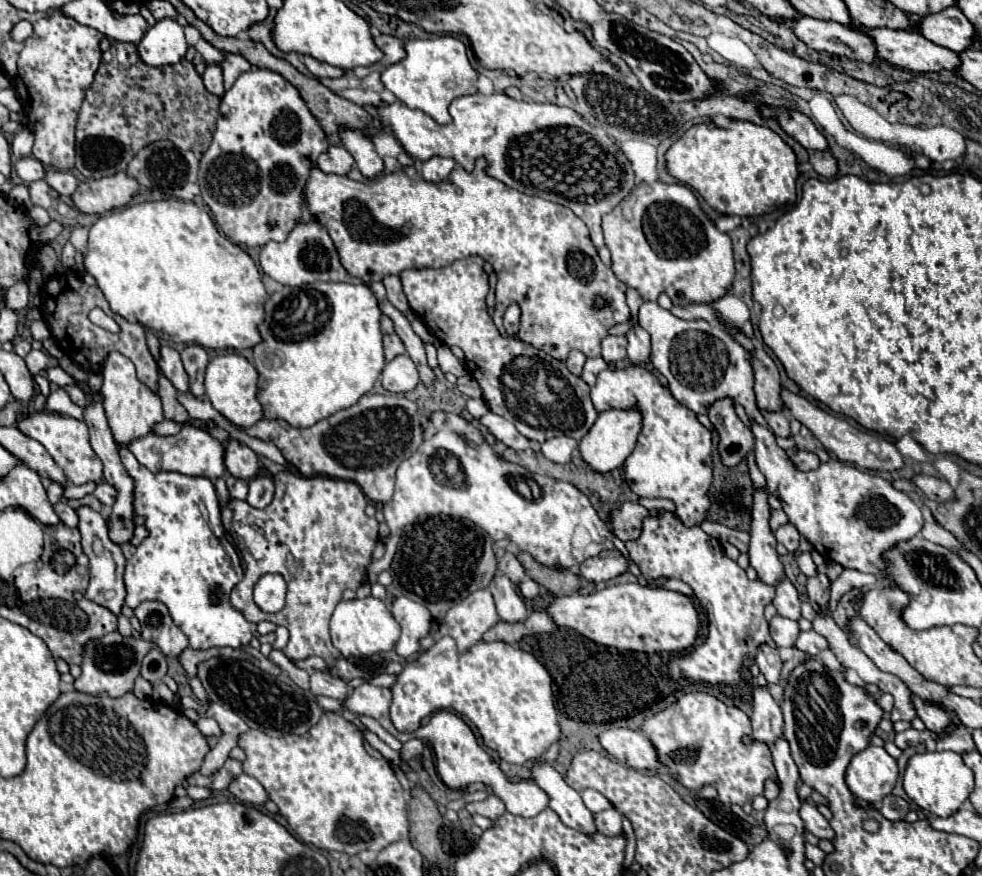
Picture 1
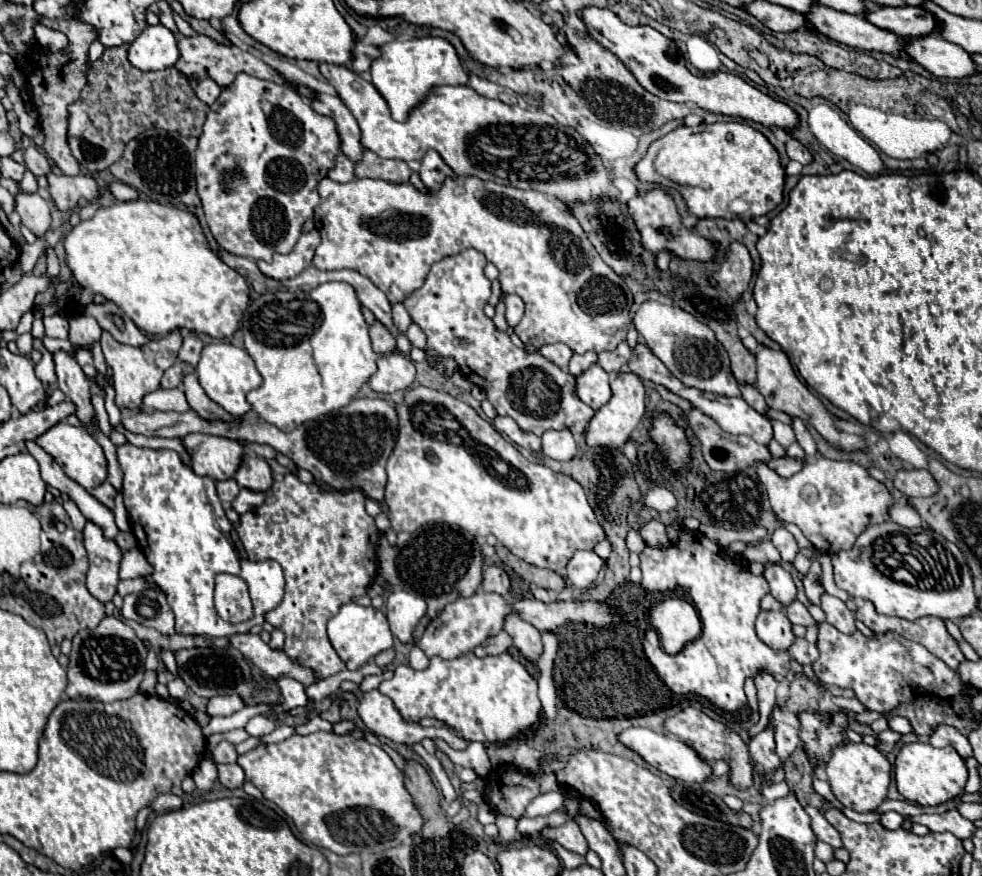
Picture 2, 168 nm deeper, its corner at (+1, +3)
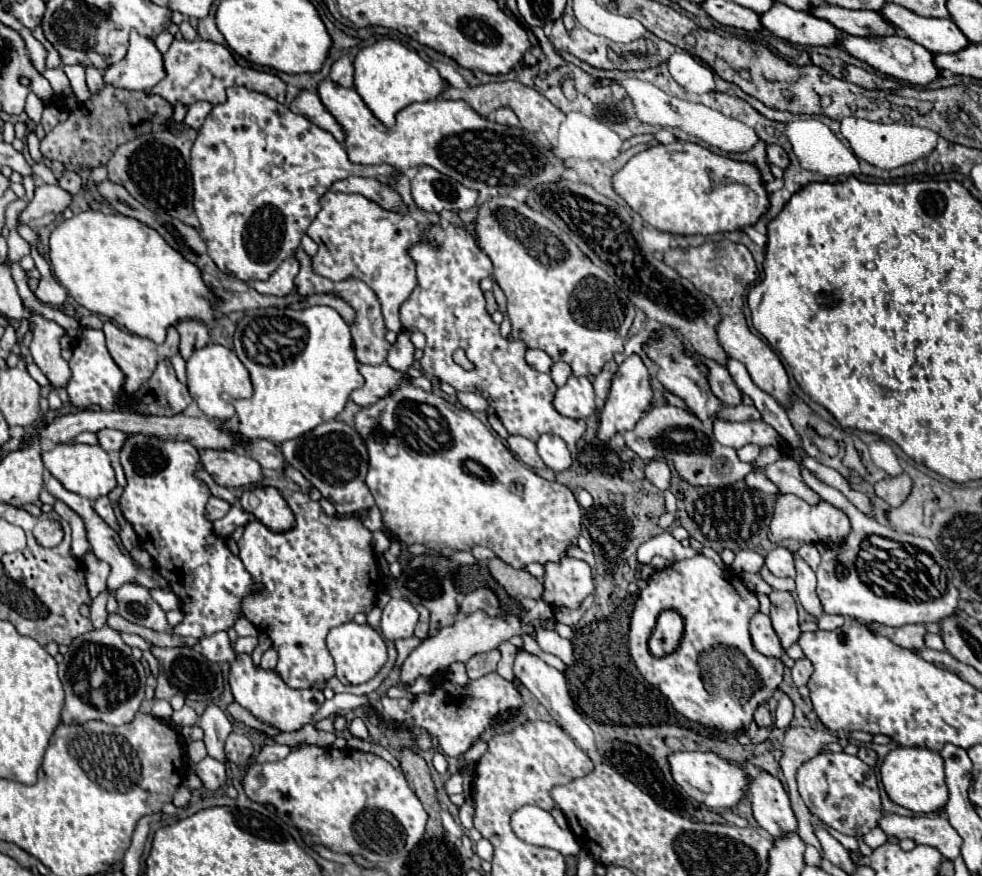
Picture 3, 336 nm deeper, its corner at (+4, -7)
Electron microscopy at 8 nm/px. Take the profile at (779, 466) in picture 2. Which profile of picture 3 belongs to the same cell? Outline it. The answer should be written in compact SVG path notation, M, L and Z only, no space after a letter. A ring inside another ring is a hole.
M753 470L753 472L749 472L749 474L743 478L743 482L749 484L751 488L757 488L757 490L765 492L765 494L777 494L777 492L779 492L777 486L775 486L775 484L761 472L761 470Z

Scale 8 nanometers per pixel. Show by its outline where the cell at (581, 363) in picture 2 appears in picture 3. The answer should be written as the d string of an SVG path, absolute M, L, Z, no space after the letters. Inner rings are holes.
M555 362L553 368L551 368L551 372L549 372L549 376L551 376L551 380L553 380L557 386L561 386L561 384L565 384L565 380L571 376L571 368L569 368L569 364L565 364L565 362Z

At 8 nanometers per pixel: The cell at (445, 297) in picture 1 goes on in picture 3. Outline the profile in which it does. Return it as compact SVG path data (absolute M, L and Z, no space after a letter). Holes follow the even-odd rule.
M453 224L431 226L425 230L423 238L409 248L409 256L417 266L417 286L409 300L401 304L399 316L403 328L409 332L419 330L427 338L425 354L421 358L423 370L459 392L481 394L495 408L495 414L509 434L519 434L533 442L537 442L541 434L555 434L569 448L575 448L585 432L585 420L565 418L553 408L557 386L551 376L527 366L527 344L523 340L503 338L499 326L485 310L485 296L479 288L479 280L491 276L493 264L475 244L473 236ZM457 348L463 348L467 358L475 364L473 372L467 372L453 362L453 352Z

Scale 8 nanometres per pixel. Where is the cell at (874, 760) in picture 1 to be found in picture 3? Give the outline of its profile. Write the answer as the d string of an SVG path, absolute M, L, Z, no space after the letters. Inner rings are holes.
M845 752L817 754L797 770L797 786L809 812L841 834L863 836L873 830L877 820L883 816L875 774L857 756L849 756Z

